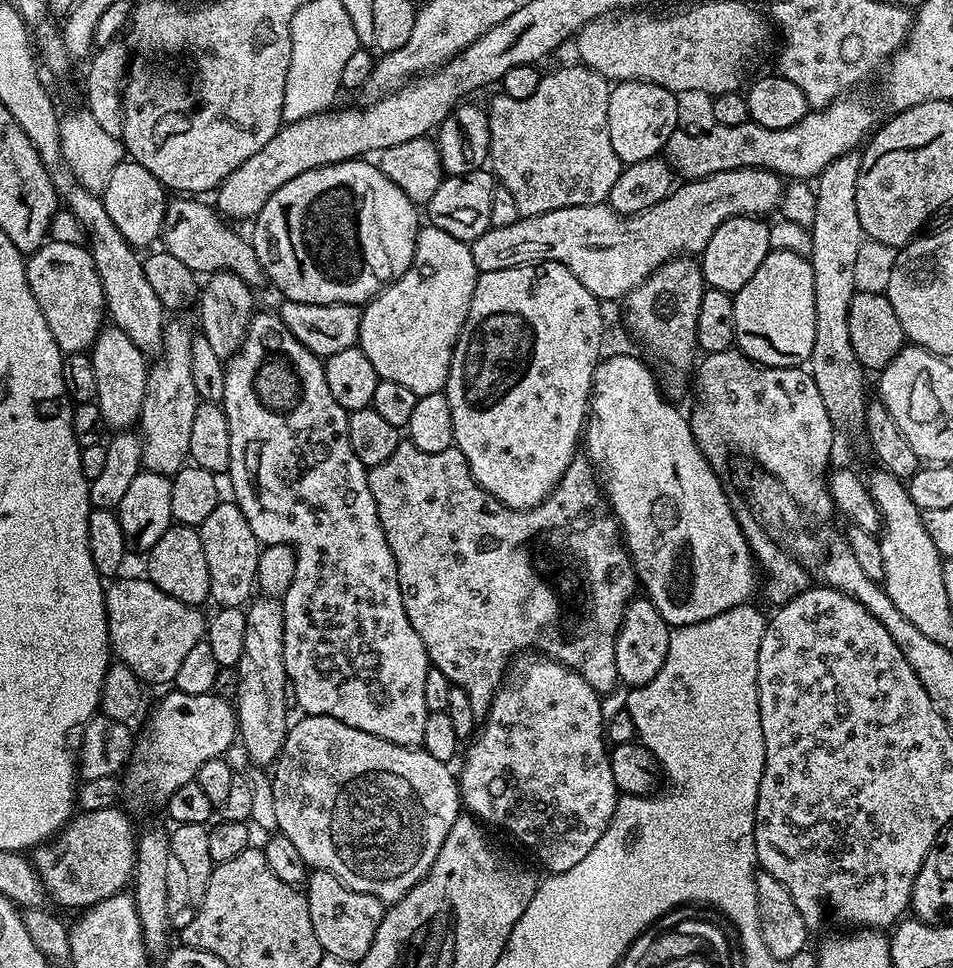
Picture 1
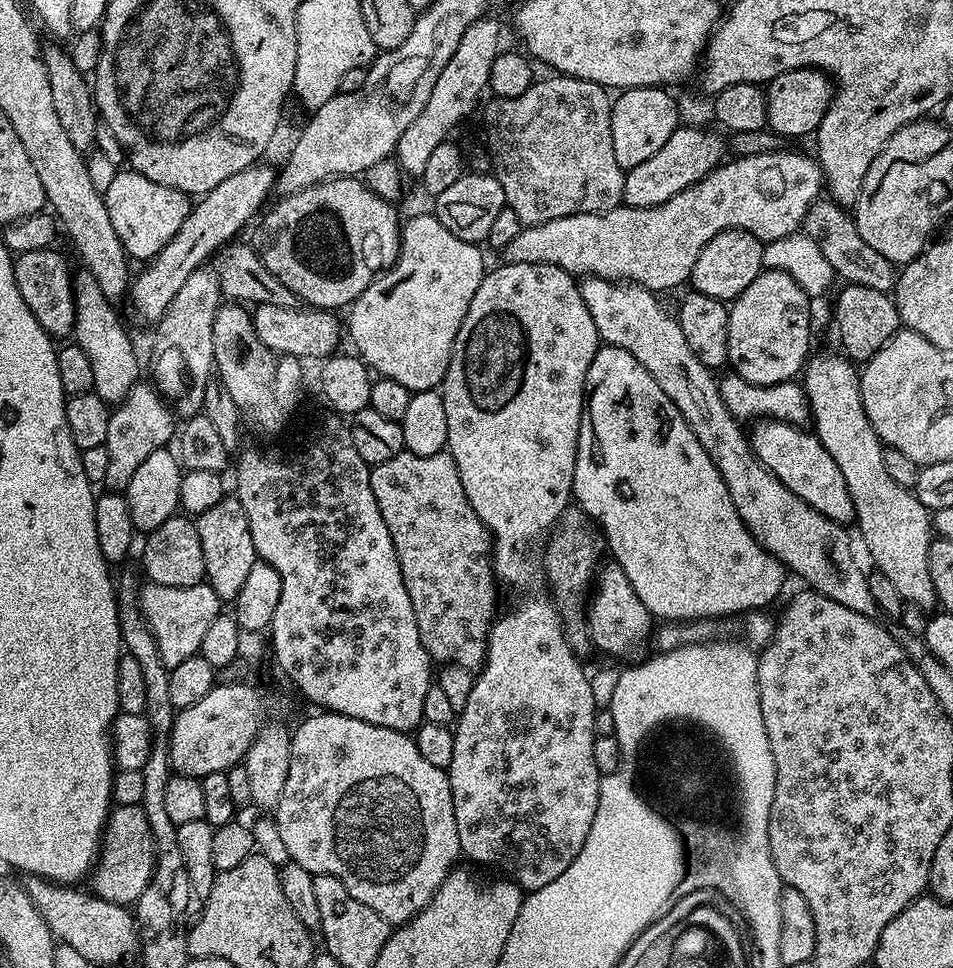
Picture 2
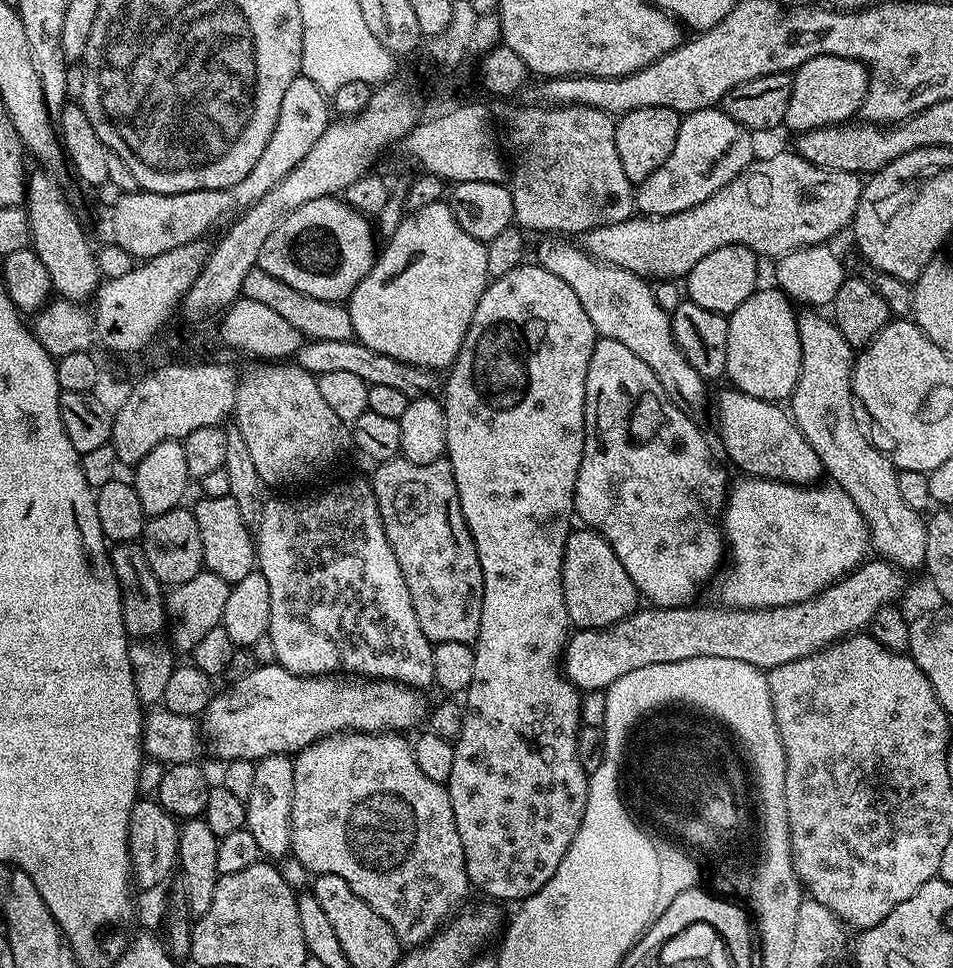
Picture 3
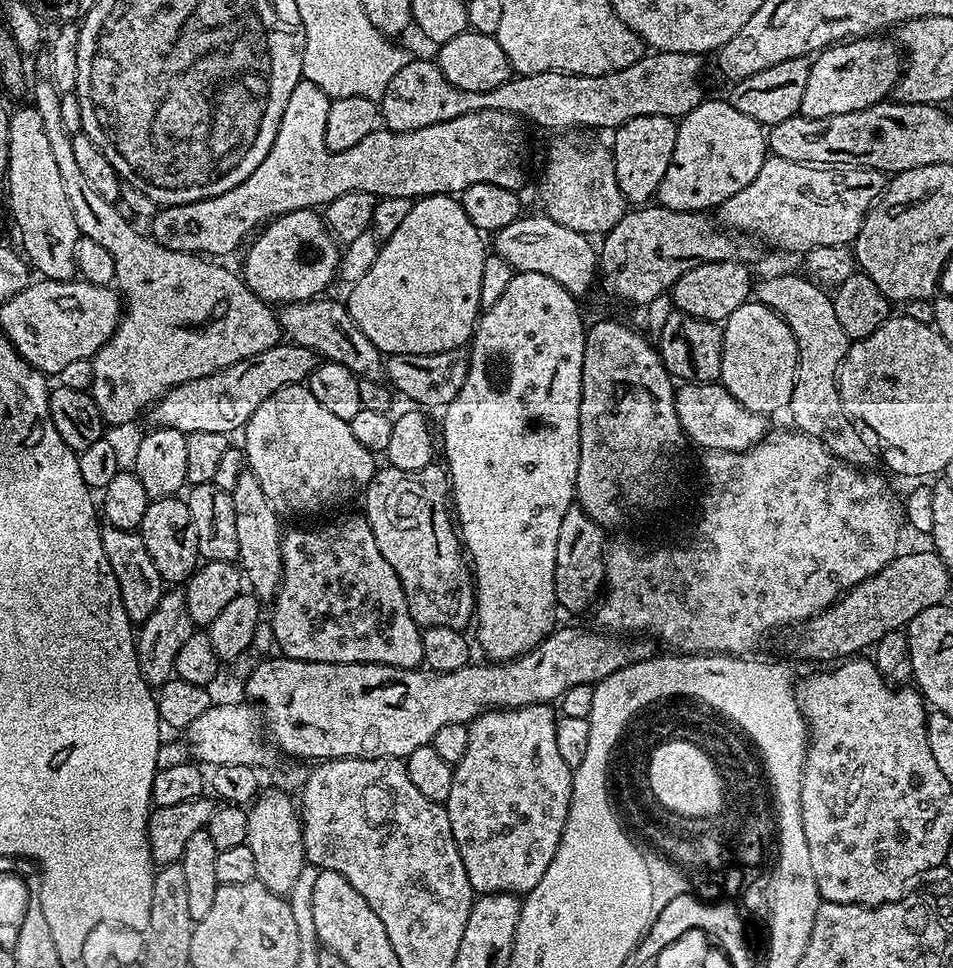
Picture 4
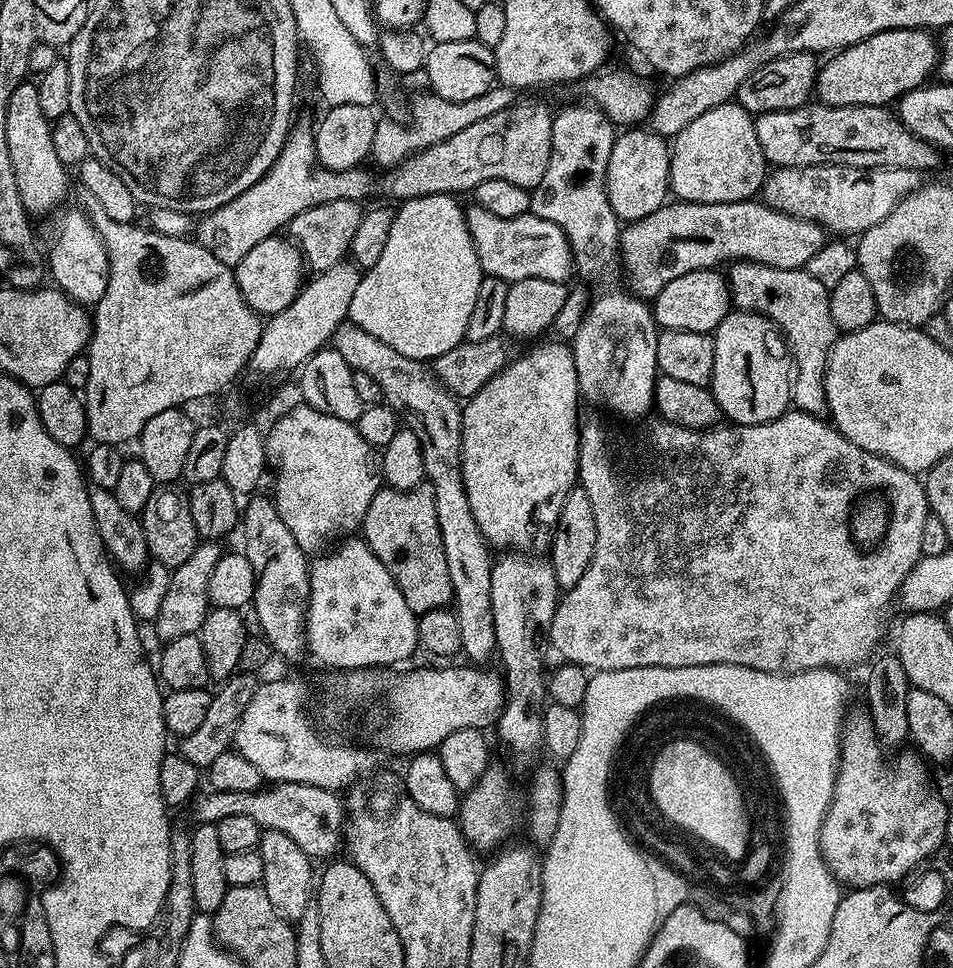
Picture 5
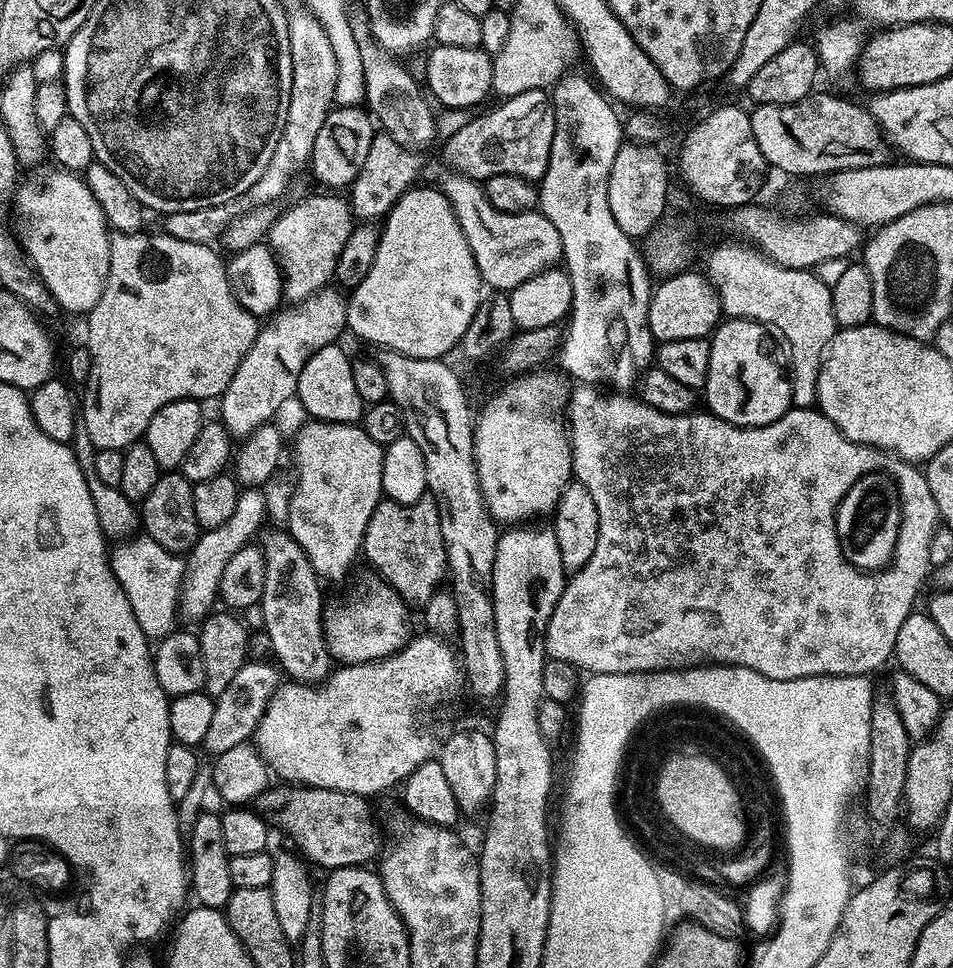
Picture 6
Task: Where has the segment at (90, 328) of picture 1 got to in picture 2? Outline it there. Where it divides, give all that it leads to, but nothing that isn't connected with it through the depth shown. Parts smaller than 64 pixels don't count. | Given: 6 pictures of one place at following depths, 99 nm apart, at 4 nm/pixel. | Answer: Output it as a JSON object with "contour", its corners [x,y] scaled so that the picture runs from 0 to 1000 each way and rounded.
{"contour":[[[52,255],[20,261],[15,269],[15,287],[19,291],[23,312],[31,316],[31,324],[40,329],[44,341],[48,341],[56,349],[75,348],[80,337],[80,307],[76,305],[77,282],[71,281],[66,262],[59,259],[58,255]]]}

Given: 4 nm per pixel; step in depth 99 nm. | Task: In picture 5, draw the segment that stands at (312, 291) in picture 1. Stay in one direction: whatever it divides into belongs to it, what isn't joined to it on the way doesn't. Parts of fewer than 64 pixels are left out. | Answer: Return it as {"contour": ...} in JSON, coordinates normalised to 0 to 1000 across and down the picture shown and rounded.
{"contour":[[[294,242],[271,250],[271,254],[267,254],[267,258],[262,258],[262,262],[254,267],[254,271],[246,274],[246,280],[254,308],[277,329],[291,326],[296,320],[300,320],[300,316],[308,312],[321,289],[321,274],[314,256],[305,247]]]}

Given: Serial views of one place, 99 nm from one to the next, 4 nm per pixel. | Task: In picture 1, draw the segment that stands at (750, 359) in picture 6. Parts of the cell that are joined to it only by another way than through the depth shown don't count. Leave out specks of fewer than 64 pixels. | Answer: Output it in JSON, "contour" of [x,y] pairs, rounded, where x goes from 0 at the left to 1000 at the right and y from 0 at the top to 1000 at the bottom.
{"contour":[[[825,257],[811,258],[791,279],[787,291],[770,304],[771,358],[792,376],[809,380],[837,380],[847,377],[850,362],[854,362],[854,279],[847,263]]]}

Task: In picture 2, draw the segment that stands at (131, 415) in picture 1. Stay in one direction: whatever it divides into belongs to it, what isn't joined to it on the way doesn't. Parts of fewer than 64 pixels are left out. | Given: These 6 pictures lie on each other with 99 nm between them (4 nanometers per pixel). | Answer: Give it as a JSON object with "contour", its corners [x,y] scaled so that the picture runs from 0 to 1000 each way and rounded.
{"contour":[[[91,279],[81,280],[76,286],[76,305],[80,307],[79,354],[90,362],[94,378],[99,381],[99,404],[114,419],[129,415],[139,405],[139,400],[148,392],[147,372],[143,360],[122,323],[123,315],[107,304],[105,289]]]}

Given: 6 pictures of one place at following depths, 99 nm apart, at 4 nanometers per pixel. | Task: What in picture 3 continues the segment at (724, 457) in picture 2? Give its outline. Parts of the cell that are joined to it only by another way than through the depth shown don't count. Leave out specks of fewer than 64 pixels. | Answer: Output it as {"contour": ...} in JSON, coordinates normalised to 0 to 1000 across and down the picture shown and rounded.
{"contour":[[[571,246],[563,258],[561,268],[577,283],[586,283],[590,291],[602,300],[607,312],[611,312],[611,320],[615,320],[619,333],[623,333],[626,348],[644,353],[653,353],[657,362],[662,362],[686,382],[693,392],[695,403],[707,415],[707,419],[717,421],[719,426],[729,427],[729,421],[739,417],[739,389],[720,374],[716,362],[705,348],[705,329],[700,321],[693,319],[688,306],[679,288],[667,285],[661,279],[650,277],[643,273],[634,273],[614,260],[608,251],[595,252],[592,246]]]}

